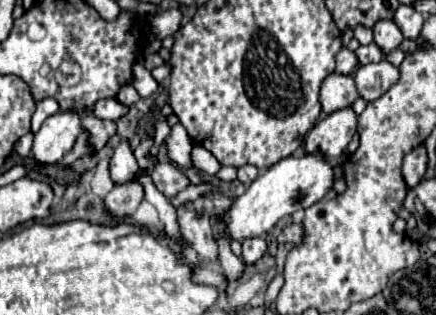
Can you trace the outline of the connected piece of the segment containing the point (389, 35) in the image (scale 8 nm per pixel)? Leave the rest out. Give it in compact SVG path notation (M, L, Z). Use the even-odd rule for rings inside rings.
M393 20L377 22L375 28L373 28L373 34L375 34L375 44L381 48L381 52L385 56L391 54L393 50L397 50L399 44L403 42L403 34Z

